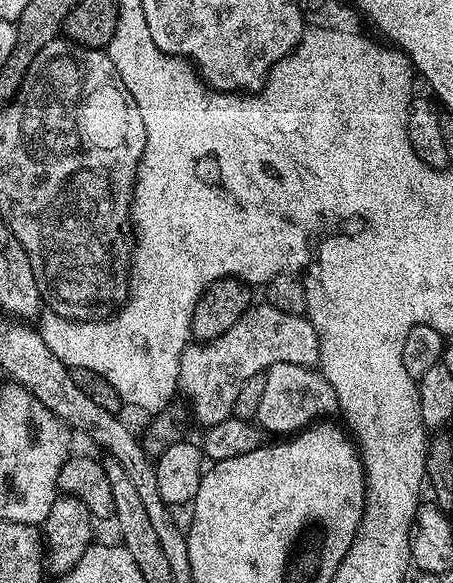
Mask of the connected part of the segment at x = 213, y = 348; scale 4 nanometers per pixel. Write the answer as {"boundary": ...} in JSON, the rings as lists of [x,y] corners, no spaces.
{"boundary":[[[268,303],[262,305],[254,304],[231,327],[228,331],[223,331],[219,339],[207,341],[204,343],[190,343],[185,346],[183,355],[179,359],[179,379],[177,388],[180,396],[189,400],[189,405],[193,408],[193,417],[201,424],[201,427],[218,425],[227,418],[234,416],[236,396],[239,395],[240,388],[247,382],[247,379],[253,375],[259,375],[269,370],[275,363],[295,363],[296,365],[316,366],[321,359],[321,344],[319,335],[315,327],[309,321],[308,316],[287,315],[279,311],[275,306]]]}

